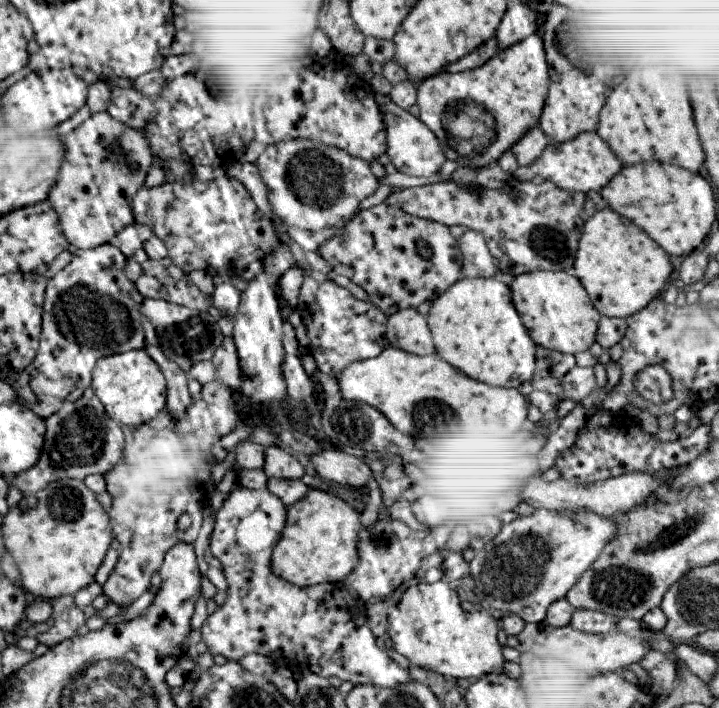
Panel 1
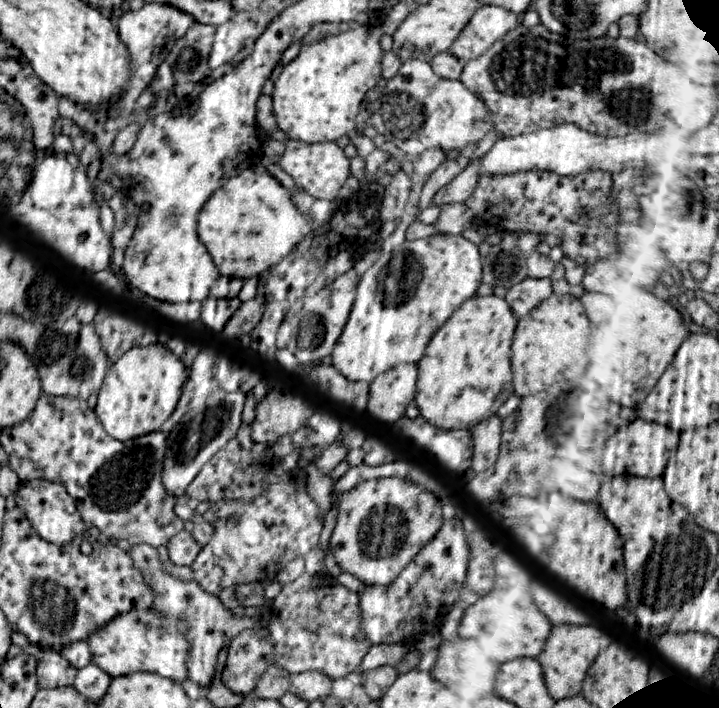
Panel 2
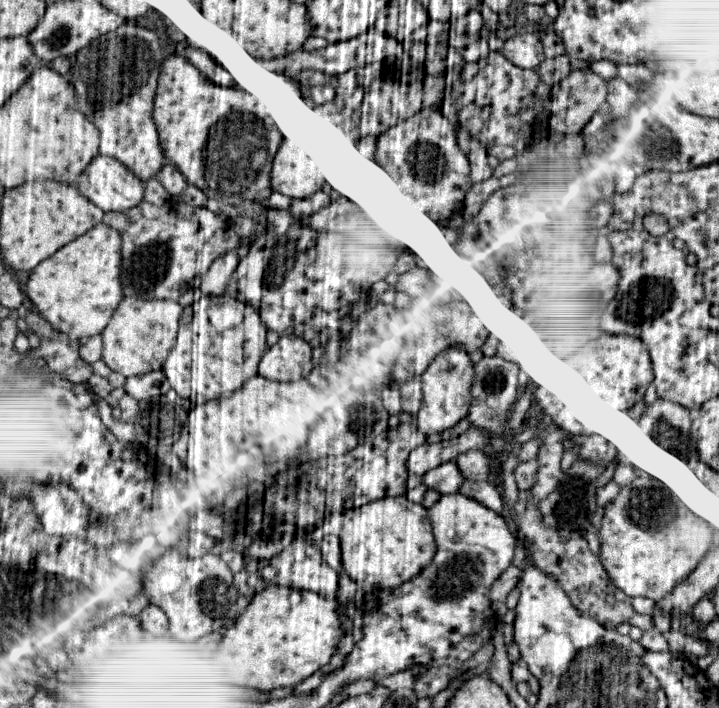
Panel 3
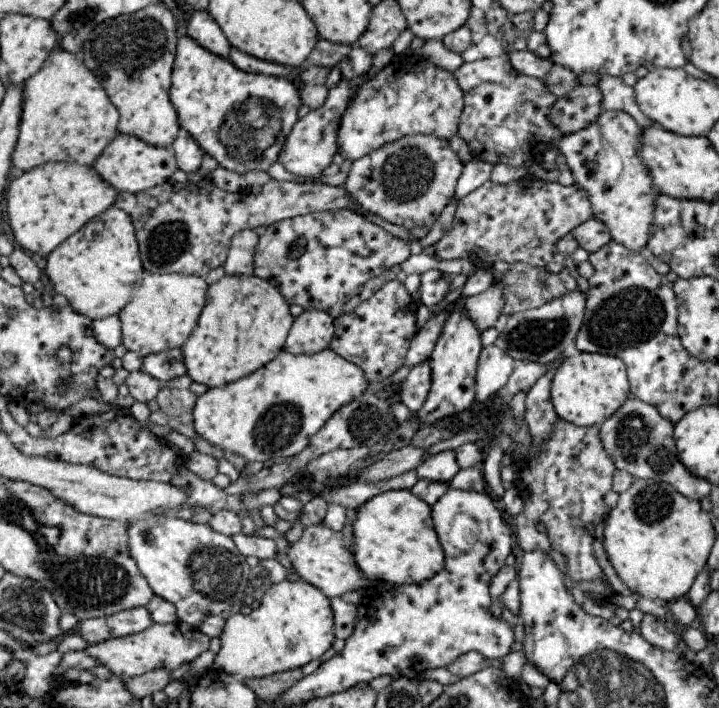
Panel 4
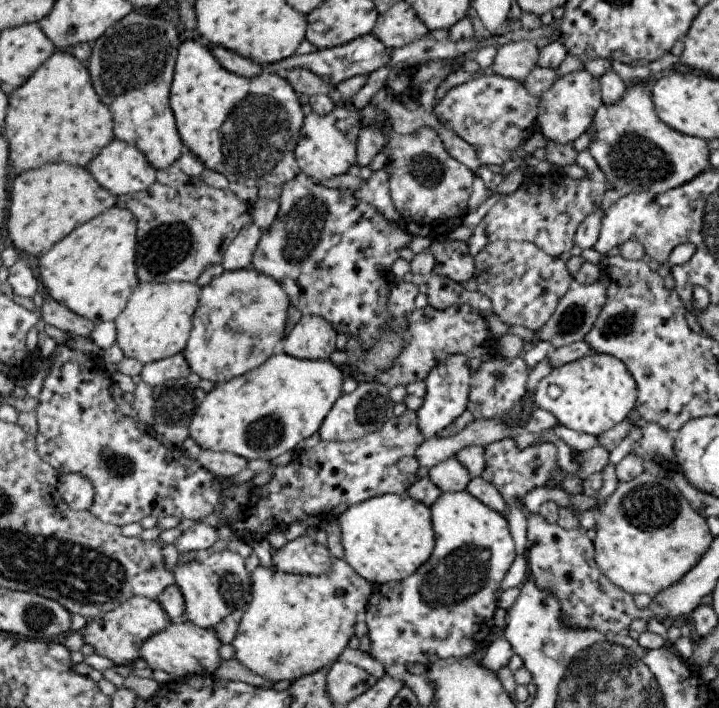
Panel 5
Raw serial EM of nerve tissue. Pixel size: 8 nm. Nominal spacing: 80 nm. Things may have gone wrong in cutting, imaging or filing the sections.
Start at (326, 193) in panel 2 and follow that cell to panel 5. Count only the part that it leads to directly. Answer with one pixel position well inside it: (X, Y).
(304, 557)

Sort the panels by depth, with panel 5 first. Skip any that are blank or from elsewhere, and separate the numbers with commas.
5, 3, 2, 4, 1

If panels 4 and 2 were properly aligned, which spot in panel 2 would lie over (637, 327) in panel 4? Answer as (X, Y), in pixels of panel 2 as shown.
(110, 477)

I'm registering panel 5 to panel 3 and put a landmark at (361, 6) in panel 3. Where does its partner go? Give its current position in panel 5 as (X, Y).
(355, 14)

